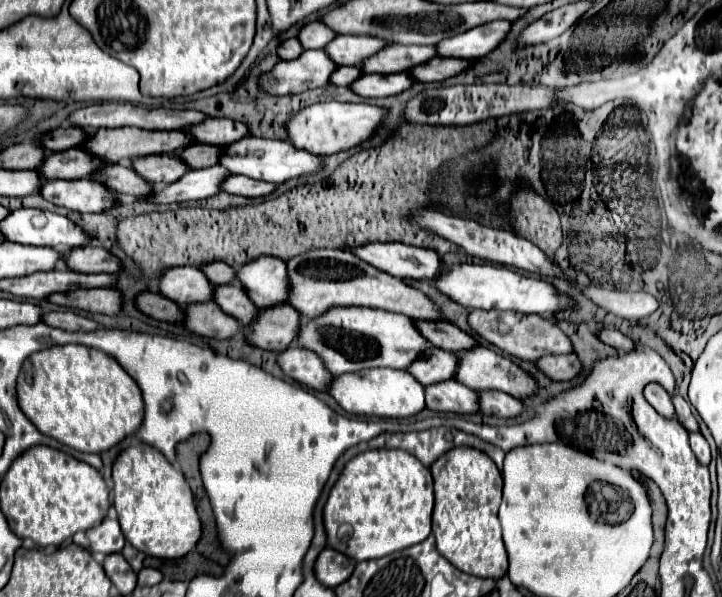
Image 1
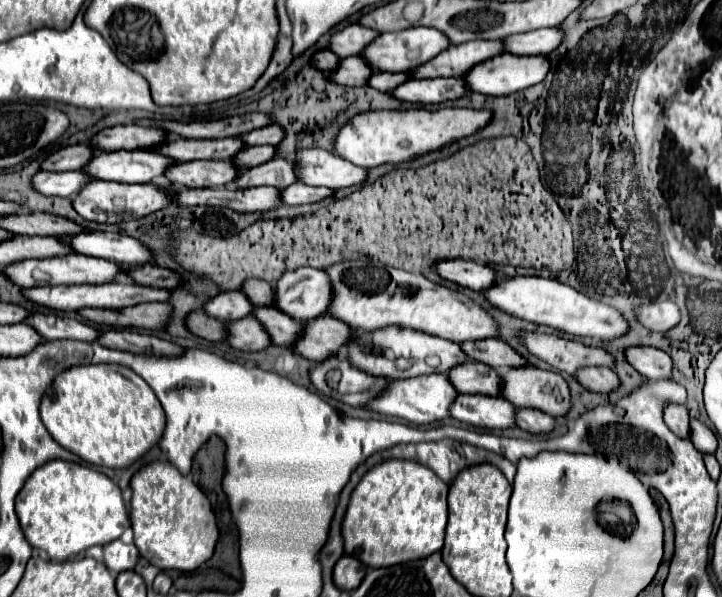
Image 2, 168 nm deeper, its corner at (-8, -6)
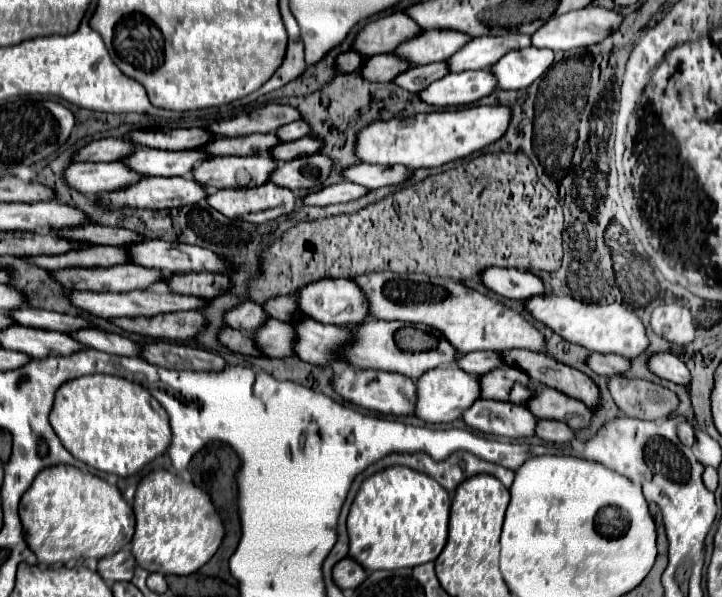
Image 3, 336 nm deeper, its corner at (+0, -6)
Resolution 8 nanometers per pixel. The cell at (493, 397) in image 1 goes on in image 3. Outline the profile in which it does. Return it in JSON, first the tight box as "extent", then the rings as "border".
{"extent":[535,420,573,442],"border":[[[537,420],[535,436],[539,436],[541,440],[547,440],[547,442],[567,442],[573,436],[573,432],[563,422],[557,422],[557,420]]]}

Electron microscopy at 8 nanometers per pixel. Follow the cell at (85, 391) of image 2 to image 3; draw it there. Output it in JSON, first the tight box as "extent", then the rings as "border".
{"extent":[49,374,171,478],"border":[[[89,374],[61,384],[55,392],[49,424],[77,460],[123,478],[161,456],[171,440],[163,406],[141,384],[111,374]]]}

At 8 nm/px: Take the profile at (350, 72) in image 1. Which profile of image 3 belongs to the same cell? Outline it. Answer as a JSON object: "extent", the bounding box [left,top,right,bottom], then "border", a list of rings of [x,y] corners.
{"extent":[393,62,447,92],"border":[[[435,62],[435,64],[425,64],[425,66],[413,66],[401,72],[401,76],[397,76],[393,82],[407,92],[419,92],[421,88],[427,88],[431,82],[443,78],[445,74],[447,74],[445,62]]]}

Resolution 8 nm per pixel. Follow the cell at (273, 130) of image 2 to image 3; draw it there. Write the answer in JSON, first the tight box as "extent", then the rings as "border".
{"extent":[275,120,309,142],"border":[[[297,120],[297,122],[291,122],[291,124],[285,124],[281,126],[275,136],[279,138],[279,142],[289,142],[289,140],[299,140],[303,136],[309,134],[309,124],[305,124],[303,120]]]}

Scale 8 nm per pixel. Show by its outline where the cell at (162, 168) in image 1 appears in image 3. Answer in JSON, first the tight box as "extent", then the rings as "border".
{"extent":[193,156,273,188],"border":[[[271,156],[209,158],[193,168],[193,180],[205,188],[253,188],[265,184],[273,168]]]}

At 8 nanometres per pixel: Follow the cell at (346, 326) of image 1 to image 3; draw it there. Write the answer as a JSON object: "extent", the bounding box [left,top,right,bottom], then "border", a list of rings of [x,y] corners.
{"extent":[455,352,501,376],"border":[[[469,352],[469,354],[459,354],[455,358],[455,366],[473,376],[481,376],[493,368],[499,368],[501,362],[497,352]]]}

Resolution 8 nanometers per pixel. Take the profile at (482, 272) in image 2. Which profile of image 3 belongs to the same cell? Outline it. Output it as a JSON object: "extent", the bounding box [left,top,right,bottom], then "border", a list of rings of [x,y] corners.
{"extent":[479,266,547,300],"border":[[[491,266],[491,268],[481,270],[479,278],[485,288],[493,290],[495,294],[499,294],[503,298],[525,300],[529,296],[537,296],[537,294],[547,292],[547,288],[543,286],[543,282],[537,276],[533,276],[531,272],[515,270],[515,268]]]}

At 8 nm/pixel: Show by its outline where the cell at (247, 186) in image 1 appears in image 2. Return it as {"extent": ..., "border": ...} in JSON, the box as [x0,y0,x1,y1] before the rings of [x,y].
{"extent":[283,184,337,204],"border":[[[291,184],[289,188],[285,188],[283,194],[283,202],[285,204],[313,204],[313,202],[321,202],[329,196],[333,196],[337,190],[333,188],[323,188],[323,186],[307,186],[307,184]]]}

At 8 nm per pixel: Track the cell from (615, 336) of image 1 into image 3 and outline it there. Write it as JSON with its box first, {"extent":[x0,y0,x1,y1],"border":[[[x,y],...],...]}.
{"extent":[647,352,689,384],"border":[[[671,352],[651,354],[647,360],[647,368],[661,380],[671,380],[675,384],[689,384],[689,370]]]}

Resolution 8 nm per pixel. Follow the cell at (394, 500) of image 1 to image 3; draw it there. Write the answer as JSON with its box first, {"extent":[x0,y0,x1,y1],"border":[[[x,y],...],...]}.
{"extent":[347,466,451,570],"border":[[[391,466],[369,476],[347,516],[349,556],[365,570],[393,570],[431,562],[447,540],[451,496],[431,476],[405,466]]]}

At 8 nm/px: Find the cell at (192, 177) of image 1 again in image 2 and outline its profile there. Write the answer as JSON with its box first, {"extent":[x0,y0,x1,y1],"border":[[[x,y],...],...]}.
{"extent":[235,158,297,190],"border":[[[273,158],[261,166],[247,168],[239,174],[235,186],[237,188],[253,188],[253,186],[275,186],[279,190],[285,190],[289,184],[297,182],[295,174],[295,160],[289,158]]]}

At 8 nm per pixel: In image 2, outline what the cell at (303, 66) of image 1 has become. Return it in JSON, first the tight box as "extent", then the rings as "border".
{"extent":[331,56,375,86],"border":[[[351,56],[341,60],[339,68],[331,72],[331,78],[343,86],[365,86],[369,82],[369,76],[373,76],[373,72],[375,70],[363,56]]]}

